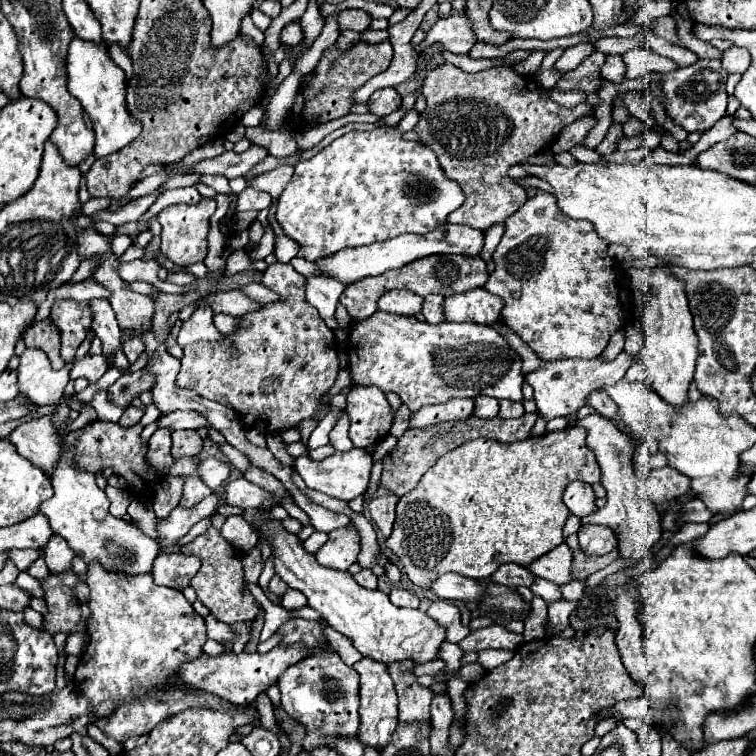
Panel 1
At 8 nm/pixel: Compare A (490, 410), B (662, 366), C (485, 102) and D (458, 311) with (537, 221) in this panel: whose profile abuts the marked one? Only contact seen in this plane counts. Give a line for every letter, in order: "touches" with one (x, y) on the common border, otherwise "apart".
A: apart
B: touches (628, 281)
C: touches (515, 212)
D: touches (498, 296)

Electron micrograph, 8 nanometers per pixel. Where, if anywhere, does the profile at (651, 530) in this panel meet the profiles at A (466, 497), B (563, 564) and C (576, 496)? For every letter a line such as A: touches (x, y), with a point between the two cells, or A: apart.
A: touches (591, 449)
B: apart
C: touches (589, 514)

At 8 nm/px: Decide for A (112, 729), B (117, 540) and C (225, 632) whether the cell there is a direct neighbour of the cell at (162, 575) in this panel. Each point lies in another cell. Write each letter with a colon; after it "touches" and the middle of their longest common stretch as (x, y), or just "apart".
A: touches (163, 585)
B: touches (153, 561)
C: apart

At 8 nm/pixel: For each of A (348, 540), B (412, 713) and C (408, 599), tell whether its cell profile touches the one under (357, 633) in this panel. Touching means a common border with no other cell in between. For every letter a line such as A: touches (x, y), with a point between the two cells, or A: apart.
A: touches (327, 567)
B: touches (402, 659)
C: touches (400, 606)

